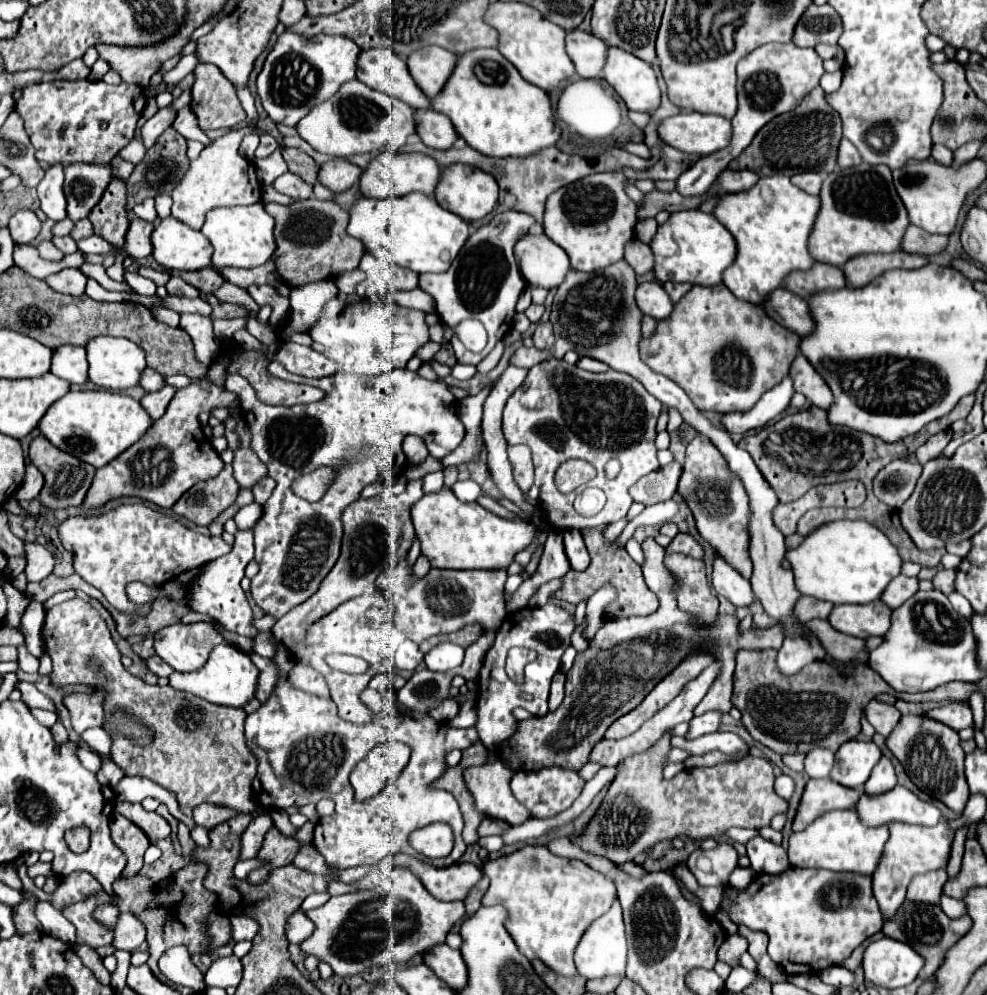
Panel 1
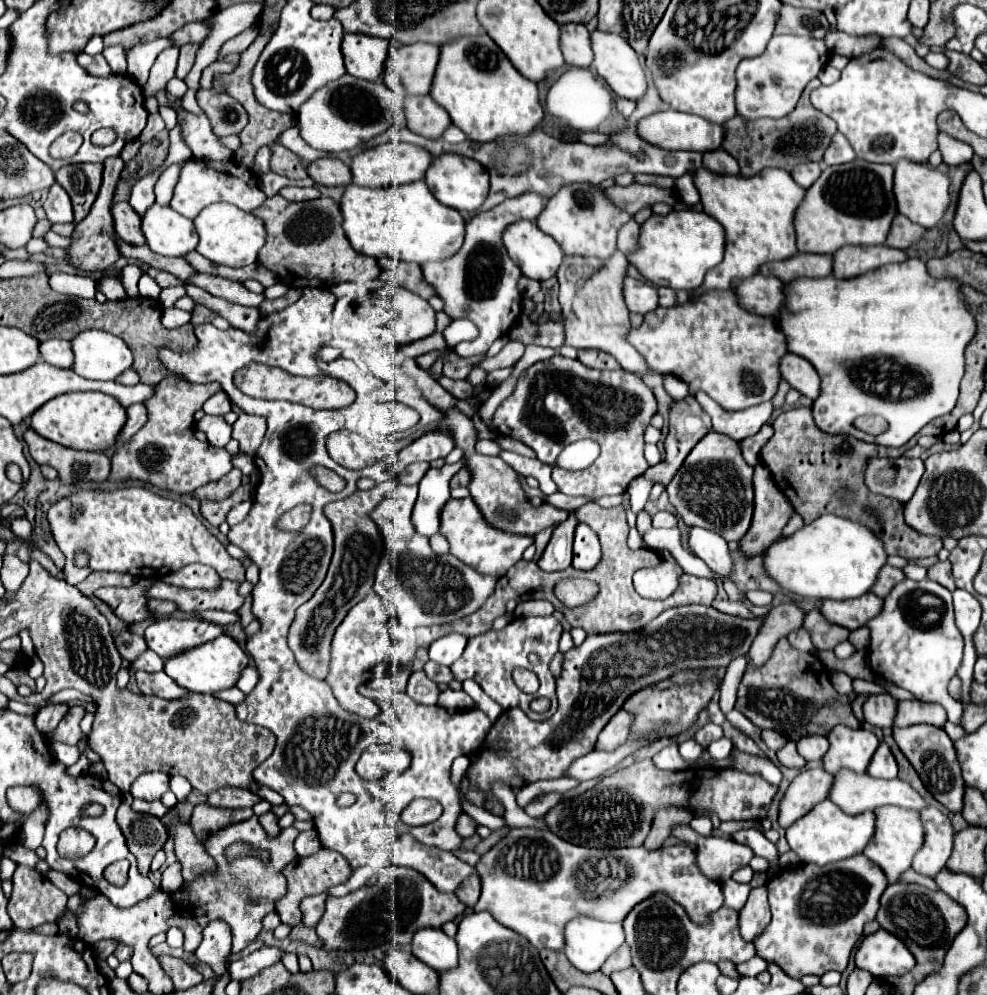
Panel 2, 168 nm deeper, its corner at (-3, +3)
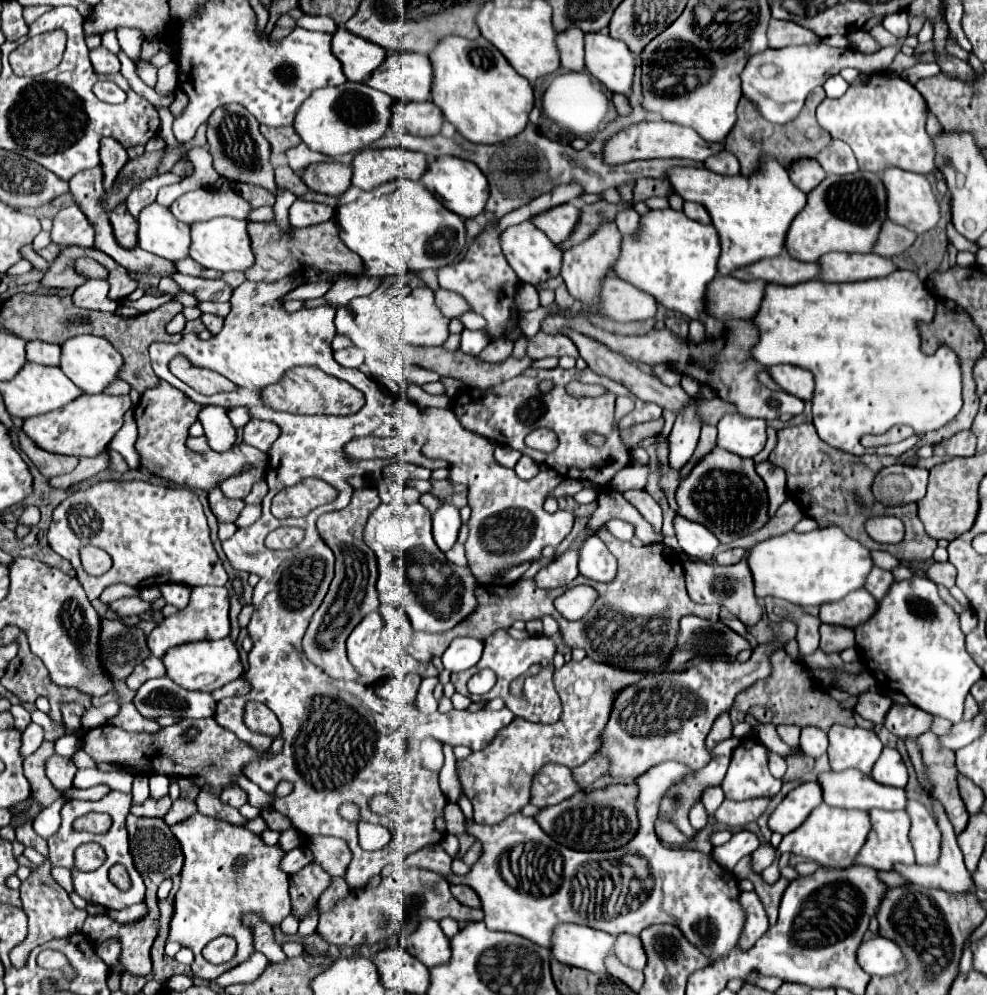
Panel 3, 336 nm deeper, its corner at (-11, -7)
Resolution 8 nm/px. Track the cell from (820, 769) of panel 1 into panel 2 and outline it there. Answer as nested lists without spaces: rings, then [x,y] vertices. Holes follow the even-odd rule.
[[[801,737],[801,741],[797,741],[797,751],[807,761],[823,759],[823,755],[827,753],[827,749],[829,749],[827,737]]]

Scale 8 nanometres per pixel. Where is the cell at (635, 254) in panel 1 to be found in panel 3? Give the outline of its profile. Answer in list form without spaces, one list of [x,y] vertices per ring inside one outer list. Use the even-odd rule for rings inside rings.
[[[625,211],[625,215],[617,215],[617,229],[621,235],[633,237],[639,229],[639,215],[637,211]]]

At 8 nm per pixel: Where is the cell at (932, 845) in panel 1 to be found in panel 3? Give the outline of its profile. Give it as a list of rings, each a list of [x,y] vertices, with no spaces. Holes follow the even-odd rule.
[[[871,811],[869,815],[873,827],[861,855],[857,855],[857,865],[867,865],[877,871],[893,871],[897,863],[915,865],[907,811]]]

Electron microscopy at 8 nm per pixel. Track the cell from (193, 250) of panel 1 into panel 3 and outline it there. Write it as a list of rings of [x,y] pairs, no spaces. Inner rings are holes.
[[[151,203],[145,207],[145,211],[141,211],[137,223],[141,249],[169,261],[181,261],[189,257],[191,229],[189,225],[177,221],[167,207]]]

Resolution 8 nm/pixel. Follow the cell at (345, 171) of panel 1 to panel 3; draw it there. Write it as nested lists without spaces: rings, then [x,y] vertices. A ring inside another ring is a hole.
[[[317,163],[309,165],[303,173],[303,181],[309,189],[325,195],[343,195],[351,185],[351,167],[341,163]]]

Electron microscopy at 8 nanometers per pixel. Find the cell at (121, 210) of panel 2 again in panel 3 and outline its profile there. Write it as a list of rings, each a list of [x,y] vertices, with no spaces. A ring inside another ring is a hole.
[[[119,205],[117,209],[111,211],[109,217],[111,217],[111,225],[115,231],[117,243],[121,243],[121,247],[125,249],[137,247],[137,219],[129,215],[127,207]]]

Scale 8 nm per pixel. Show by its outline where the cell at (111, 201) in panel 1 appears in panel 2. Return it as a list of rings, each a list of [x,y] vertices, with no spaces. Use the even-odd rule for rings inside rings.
[[[109,157],[109,161],[103,161],[103,185],[99,189],[97,201],[93,203],[93,209],[89,217],[85,217],[81,223],[75,225],[75,231],[71,235],[71,245],[67,247],[67,261],[87,273],[101,273],[103,277],[97,279],[97,289],[109,299],[125,299],[125,289],[117,277],[109,277],[109,269],[115,265],[115,261],[121,257],[113,239],[113,217],[111,217],[111,203],[113,203],[113,191],[119,181],[119,175],[123,171],[125,163],[121,157]]]

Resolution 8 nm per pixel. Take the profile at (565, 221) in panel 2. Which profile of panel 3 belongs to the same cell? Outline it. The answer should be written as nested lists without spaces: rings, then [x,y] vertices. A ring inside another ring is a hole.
[[[565,203],[545,215],[539,215],[537,219],[531,219],[531,223],[535,227],[539,227],[555,245],[561,245],[575,231],[579,217],[581,217],[581,211],[577,207],[573,207],[571,203]]]

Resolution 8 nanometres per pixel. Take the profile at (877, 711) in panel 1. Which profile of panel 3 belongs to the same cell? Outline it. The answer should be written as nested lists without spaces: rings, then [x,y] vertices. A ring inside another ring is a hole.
[[[861,693],[859,697],[859,703],[855,705],[855,711],[875,723],[875,725],[883,725],[885,723],[885,715],[889,713],[893,701],[887,697],[887,695],[881,695],[881,693]]]

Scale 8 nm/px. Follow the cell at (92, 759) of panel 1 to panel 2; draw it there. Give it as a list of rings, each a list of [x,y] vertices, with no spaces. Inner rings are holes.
[[[51,743],[49,749],[51,749],[51,755],[59,763],[63,763],[65,767],[77,763],[77,759],[79,759],[79,749],[77,747],[69,747],[69,745],[63,745],[63,743]]]

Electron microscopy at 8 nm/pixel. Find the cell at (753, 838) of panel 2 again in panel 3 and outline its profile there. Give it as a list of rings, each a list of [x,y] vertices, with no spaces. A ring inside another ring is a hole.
[[[737,831],[725,845],[715,847],[711,855],[713,855],[713,859],[717,859],[717,863],[721,867],[731,871],[739,863],[739,859],[743,859],[745,855],[751,855],[757,847],[759,847],[759,839],[755,833]]]

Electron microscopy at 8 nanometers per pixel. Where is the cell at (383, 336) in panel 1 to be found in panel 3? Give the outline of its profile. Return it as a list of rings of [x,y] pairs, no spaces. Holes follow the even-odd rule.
[[[417,287],[401,301],[403,339],[415,347],[439,347],[449,337],[449,319],[437,311],[433,291]]]

